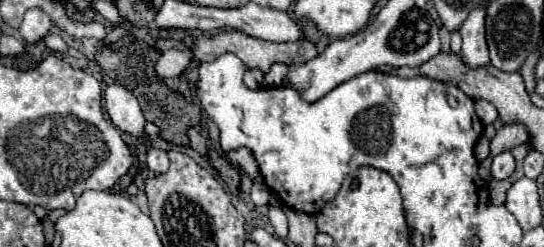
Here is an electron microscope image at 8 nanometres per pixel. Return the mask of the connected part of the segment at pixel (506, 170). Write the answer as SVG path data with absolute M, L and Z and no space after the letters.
M504 151L494 157L492 161L492 177L494 179L508 179L516 167L516 161L510 151Z

